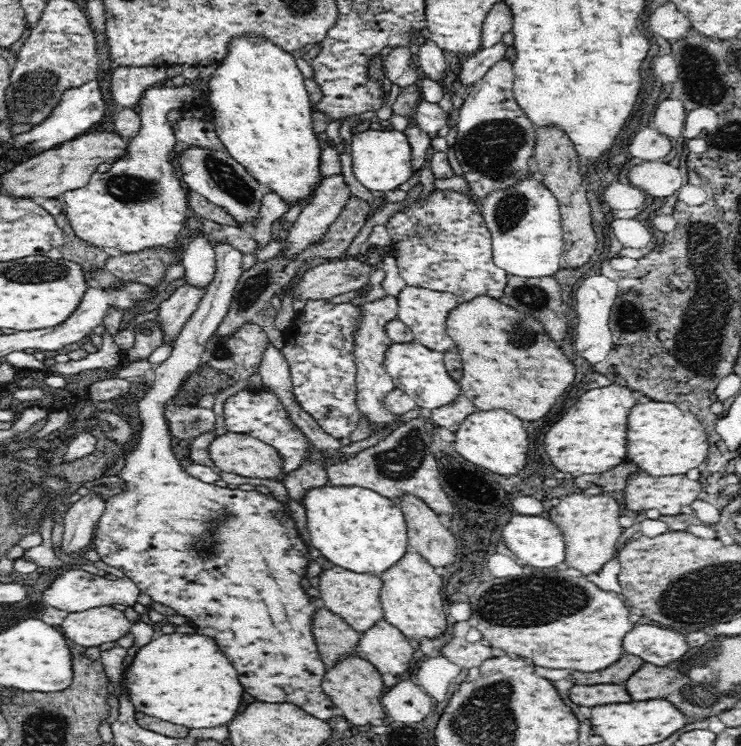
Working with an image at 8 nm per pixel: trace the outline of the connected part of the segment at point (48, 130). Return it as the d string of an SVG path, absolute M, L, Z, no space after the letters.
M98 79L89 80L82 86L69 88L62 94L60 102L52 109L52 112L39 124L34 125L30 132L24 134L12 135L15 139L16 146L26 146L31 144L35 151L40 153L46 152L60 146L63 143L76 139L80 135L88 132L96 122L102 120L104 116L104 101L102 100L102 92L98 85Z

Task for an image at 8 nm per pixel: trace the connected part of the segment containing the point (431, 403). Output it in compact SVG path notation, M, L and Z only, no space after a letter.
M415 340L407 343L392 343L384 355L385 370L392 377L395 388L403 390L415 400L419 408L433 408L451 403L461 394L461 387L448 374L443 353L424 346Z

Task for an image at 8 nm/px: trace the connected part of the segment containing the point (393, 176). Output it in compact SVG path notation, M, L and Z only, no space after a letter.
M364 126L351 131L350 135L352 136L352 144L349 148L352 150L350 155L352 155L354 175L368 190L380 190L384 193L387 190L398 189L400 184L404 184L413 175L411 143L403 132L394 129L371 130Z

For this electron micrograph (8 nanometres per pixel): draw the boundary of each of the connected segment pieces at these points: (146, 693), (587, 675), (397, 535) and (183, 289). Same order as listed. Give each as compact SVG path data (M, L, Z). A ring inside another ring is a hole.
M187 628L173 634L159 634L136 654L130 666L122 674L122 688L127 690L134 710L150 716L167 720L172 724L181 724L190 729L214 728L228 724L242 704L244 688L238 680L238 674L227 656L224 656L215 636L196 634Z
M626 654L618 662L614 662L612 666L608 666L604 670L598 670L598 672L572 670L570 678L576 684L620 684L620 682L628 680L640 666L642 666L640 658Z
M327 484L305 491L300 501L306 511L308 534L310 534L312 546L318 548L322 556L334 565L343 566L358 573L372 573L380 576L393 563L398 562L409 549L407 524L401 508L395 500L388 498L387 495L381 495L379 491L355 484L348 486Z
M186 283L160 303L158 316L154 321L160 323L162 344L176 340L190 315L197 309L205 292L204 287L196 287L196 285Z

